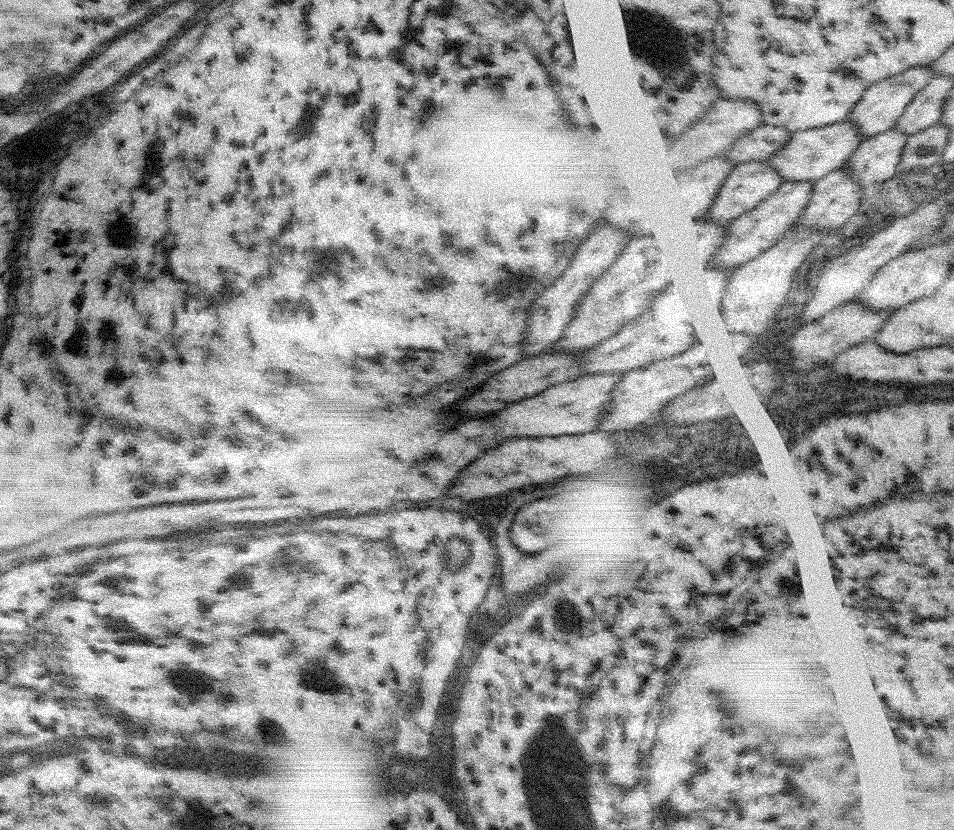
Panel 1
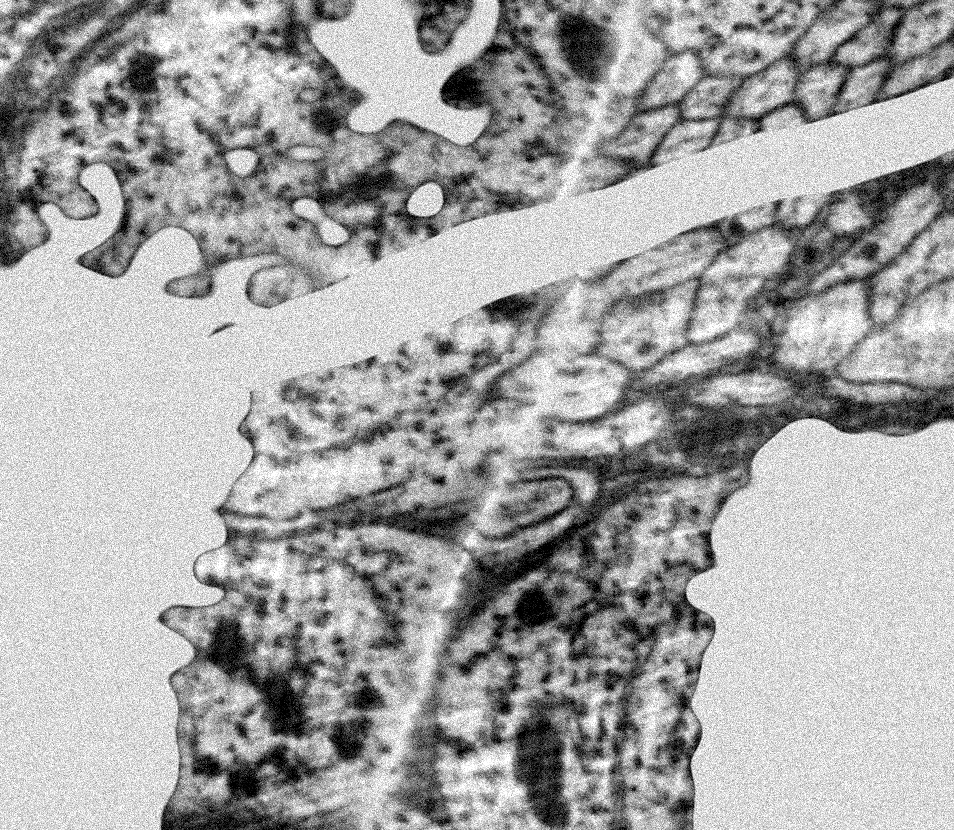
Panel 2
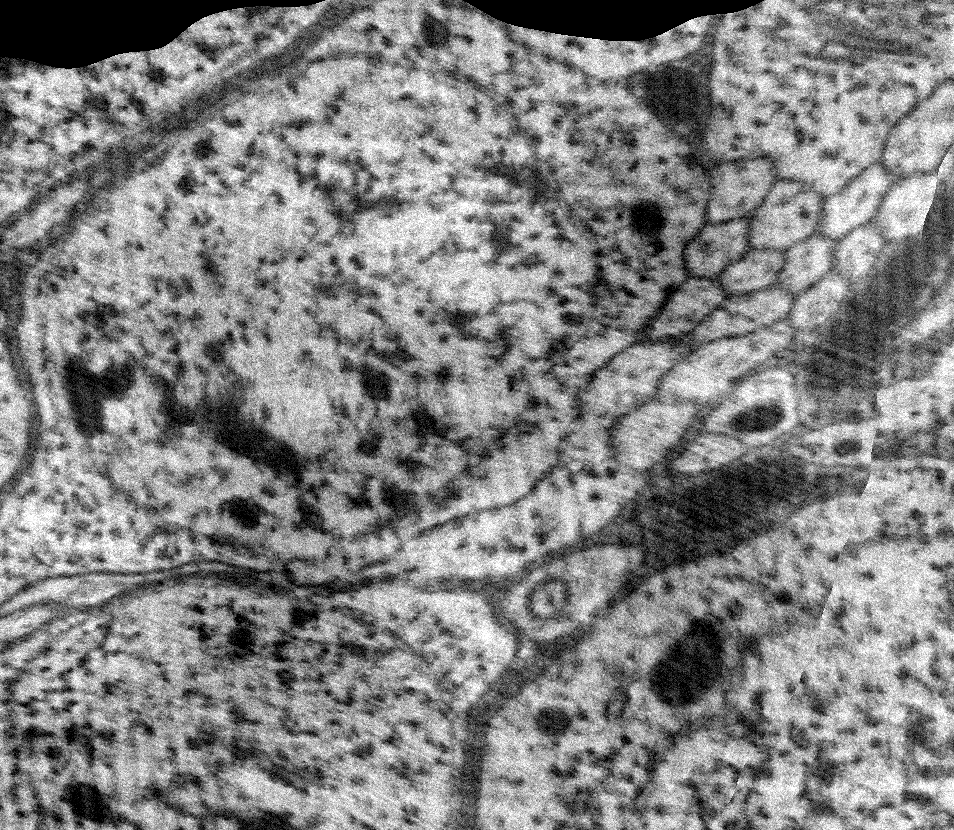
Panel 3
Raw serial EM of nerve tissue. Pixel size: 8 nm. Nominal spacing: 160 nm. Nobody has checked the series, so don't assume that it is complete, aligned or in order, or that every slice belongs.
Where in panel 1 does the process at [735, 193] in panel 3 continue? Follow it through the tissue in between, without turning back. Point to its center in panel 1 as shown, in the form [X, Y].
[732, 119]

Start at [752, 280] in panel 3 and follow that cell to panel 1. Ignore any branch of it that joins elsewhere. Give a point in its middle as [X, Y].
[751, 184]

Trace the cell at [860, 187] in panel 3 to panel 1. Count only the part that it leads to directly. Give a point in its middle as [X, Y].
[815, 153]

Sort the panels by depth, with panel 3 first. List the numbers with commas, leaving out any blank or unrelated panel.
3, 2, 1

